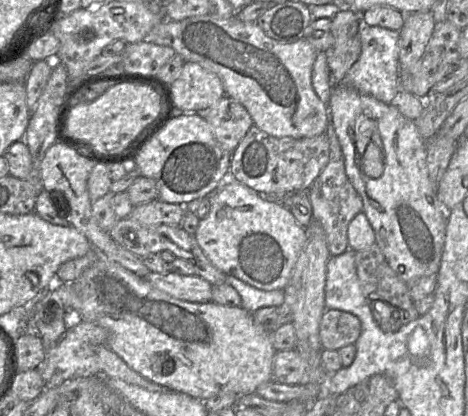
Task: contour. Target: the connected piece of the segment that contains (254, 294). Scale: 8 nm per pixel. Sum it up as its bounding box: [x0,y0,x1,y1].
[225,275,284,313]

